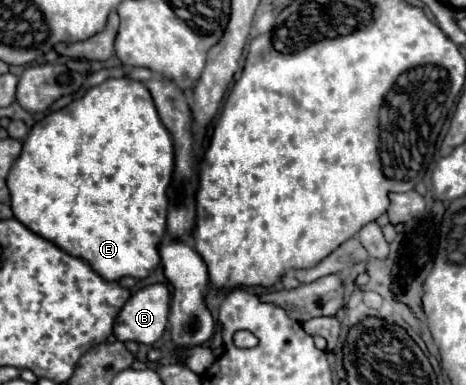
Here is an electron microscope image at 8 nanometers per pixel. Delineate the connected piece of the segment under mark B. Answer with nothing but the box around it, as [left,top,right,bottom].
[115,284,169,344]

